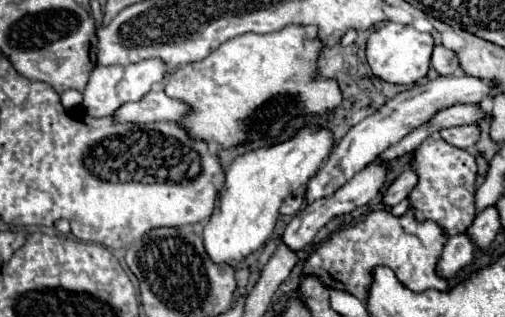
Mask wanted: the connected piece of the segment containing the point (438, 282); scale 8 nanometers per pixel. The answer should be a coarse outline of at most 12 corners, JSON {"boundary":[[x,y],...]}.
{"boundary":[[374,211],[306,261],[330,289],[368,299],[390,267],[414,293],[446,291],[434,271],[446,233],[414,211]]}

